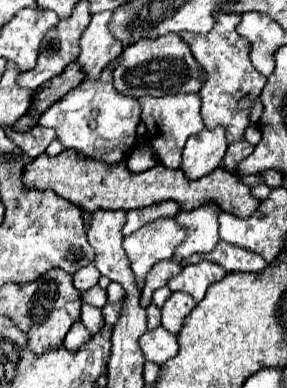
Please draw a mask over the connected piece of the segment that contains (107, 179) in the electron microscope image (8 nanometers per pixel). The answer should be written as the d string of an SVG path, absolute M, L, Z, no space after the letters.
M63 150L59 156L41 154L29 164L23 166L21 182L29 190L53 190L61 198L73 202L81 210L133 210L149 204L157 204L163 200L175 200L183 210L193 210L205 204L217 204L223 212L231 212L239 218L249 218L257 212L259 198L251 194L251 188L245 186L235 174L227 172L223 166L215 168L211 174L189 180L181 170L169 170L165 166L153 166L141 174L129 174L125 164L119 162L115 166L107 166L103 162L93 162L75 150Z

